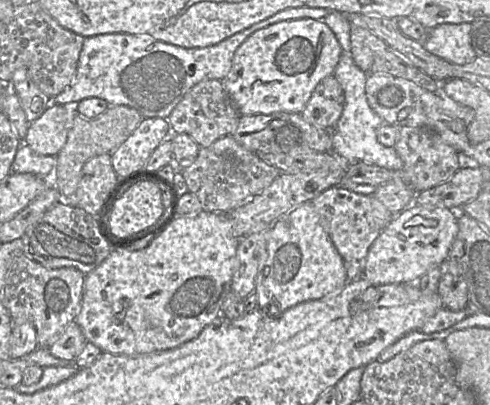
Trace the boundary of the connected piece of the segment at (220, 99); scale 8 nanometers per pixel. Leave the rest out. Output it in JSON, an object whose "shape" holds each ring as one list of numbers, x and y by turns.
{"shape":[[207,79,192,87,175,106,167,119,170,124,170,135,186,134,200,148,210,148,216,140,235,132,240,116,222,80]]}

